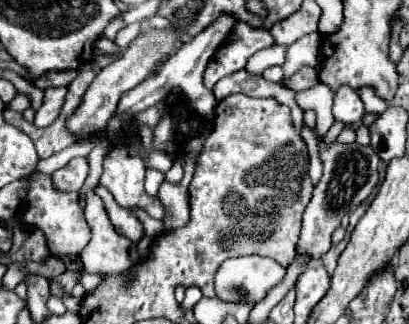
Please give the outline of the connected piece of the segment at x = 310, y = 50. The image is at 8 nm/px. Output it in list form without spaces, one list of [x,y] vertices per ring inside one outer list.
[[[318,34],[304,36],[286,50],[286,60],[282,64],[284,78],[290,78],[302,66],[318,66],[318,64],[320,64],[320,36]]]

